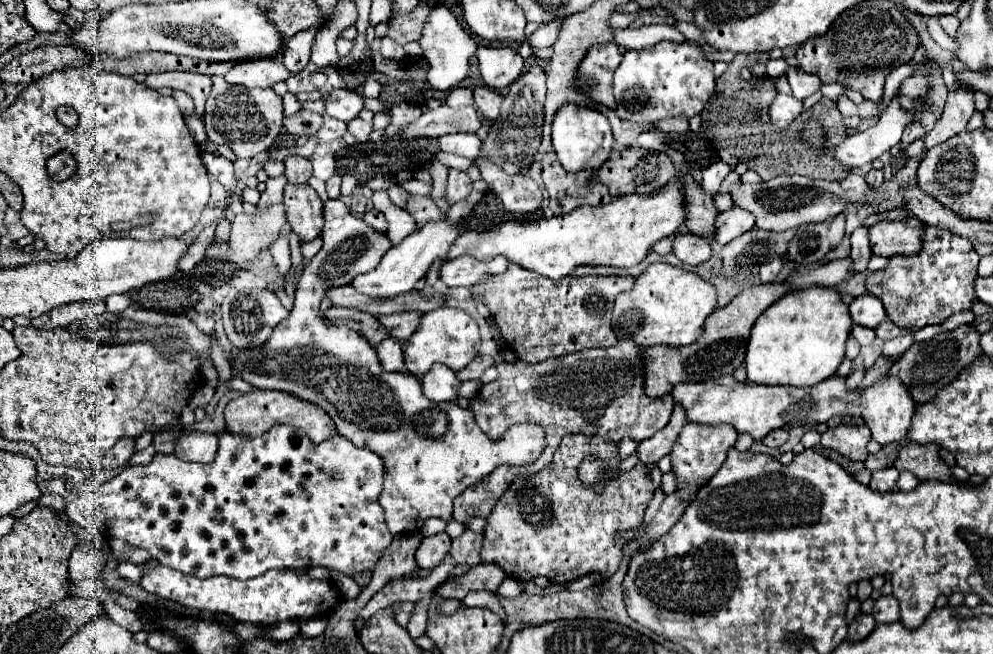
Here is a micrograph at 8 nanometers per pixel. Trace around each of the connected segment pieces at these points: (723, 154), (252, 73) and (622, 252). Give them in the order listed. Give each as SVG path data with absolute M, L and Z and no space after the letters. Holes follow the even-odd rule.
M738 53L735 55L727 71L717 79L715 95L709 99L707 107L703 109L701 133L713 141L721 161L729 165L737 165L739 161L747 163L747 167L757 171L763 181L777 177L777 175L805 175L809 179L843 179L847 173L843 171L843 167L839 167L839 163L837 165L833 163L832 154L832 149L847 137L845 130L834 132L834 127L846 127L842 123L843 117L836 103L827 97L822 97L812 108L801 113L795 123L791 123L787 133L779 131L777 127L771 127L771 121L767 121L767 107L777 95L775 85L771 81L765 81L767 85L755 89L751 83L743 81L739 75L741 67L753 65L755 61L766 63L768 59L768 53ZM811 116L818 119L826 129L826 153L817 153L811 145L803 143L801 139L801 129L805 127Z
M253 59L235 65L227 75L227 83L243 87L273 87L279 81L287 81L291 73L281 59Z
M675 179L673 183L669 183L667 187L663 187L663 191L653 191L651 195L623 195L623 197L615 197L609 205L603 207L579 207L567 215L553 215L551 219L541 219L535 223L515 223L515 221L507 221L501 223L499 227L491 229L491 231L465 231L453 245L449 251L449 259L461 257L461 255L471 255L479 261L487 261L493 259L497 255L507 257L507 261L541 273L553 281L559 281L563 277L569 277L577 267L581 265L605 265L605 267L633 267L637 263L641 263L645 259L645 255L649 253L649 249L665 237L671 237L679 225L685 223L685 205L683 205L683 183L679 179Z

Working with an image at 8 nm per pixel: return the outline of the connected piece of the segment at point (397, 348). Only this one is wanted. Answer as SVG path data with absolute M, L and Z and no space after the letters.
M383 339L381 343L375 345L375 351L379 355L379 363L383 365L385 371L405 371L403 363L403 347L397 339Z

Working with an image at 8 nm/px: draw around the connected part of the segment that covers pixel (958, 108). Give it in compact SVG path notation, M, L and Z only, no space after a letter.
M949 91L943 115L937 119L935 127L923 137L923 149L929 151L937 143L943 143L949 137L965 131L965 125L971 119L973 111L975 103L971 91Z

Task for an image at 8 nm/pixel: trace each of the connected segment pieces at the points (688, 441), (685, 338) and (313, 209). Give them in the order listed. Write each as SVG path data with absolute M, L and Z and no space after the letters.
M687 423L675 445L673 451L669 453L671 457L671 471L675 475L675 485L677 485L677 495L681 501L691 501L701 487L709 483L709 479L717 473L717 469L723 465L729 449L737 441L737 431L731 425L719 425L719 427L699 427L697 423Z
M651 263L629 291L615 299L611 327L617 339L631 339L641 347L683 347L703 333L705 319L715 311L717 291L699 275L667 263Z
M287 185L285 187L285 209L287 223L301 241L313 241L323 229L323 201L309 185Z

